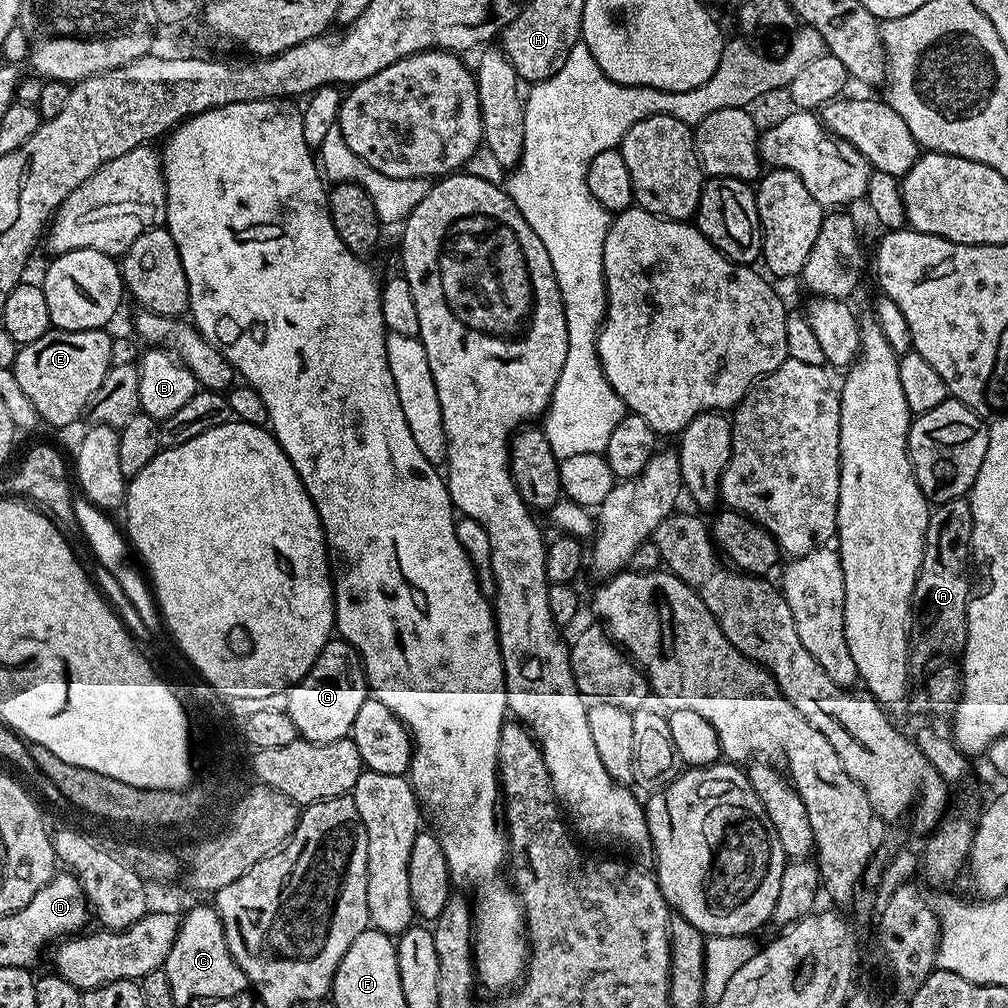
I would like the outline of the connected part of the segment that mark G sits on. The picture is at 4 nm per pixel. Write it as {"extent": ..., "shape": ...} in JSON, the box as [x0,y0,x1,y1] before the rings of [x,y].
{"extent":[286,638,370,744],"shape":[[[333,638],[322,646],[322,654],[318,654],[308,673],[287,689],[287,696],[286,711],[294,722],[297,737],[311,744],[325,744],[343,740],[351,733],[360,707],[370,696],[370,689],[358,653],[350,642]]]}

